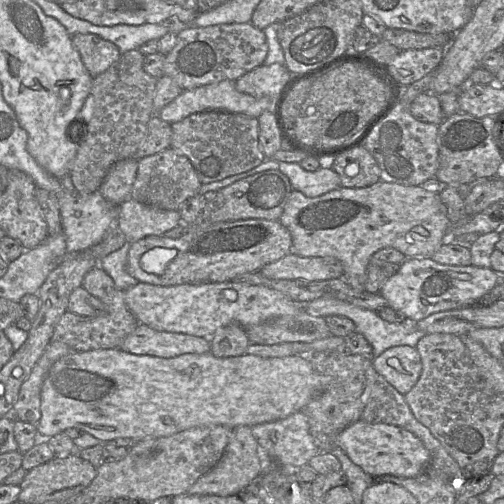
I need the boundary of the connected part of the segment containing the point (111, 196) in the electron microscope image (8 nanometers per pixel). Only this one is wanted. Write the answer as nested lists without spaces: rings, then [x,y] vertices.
[[[127,158],[110,168],[99,188],[101,195],[109,203],[120,206],[131,199],[131,191],[138,171],[138,160]]]

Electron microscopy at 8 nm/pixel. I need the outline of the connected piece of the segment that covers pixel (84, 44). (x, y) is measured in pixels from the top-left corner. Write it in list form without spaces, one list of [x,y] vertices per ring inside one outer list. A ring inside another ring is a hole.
[[[77,33],[72,35],[71,39],[93,78],[105,72],[122,54],[114,43],[95,34]]]

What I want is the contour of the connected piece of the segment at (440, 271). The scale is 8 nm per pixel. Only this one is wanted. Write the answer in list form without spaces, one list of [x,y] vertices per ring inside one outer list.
[[[407,258],[400,264],[398,272],[385,281],[379,294],[387,300],[389,307],[403,312],[408,319],[420,321],[436,312],[476,305],[501,279],[502,276],[492,268],[445,265],[437,263],[432,258]]]

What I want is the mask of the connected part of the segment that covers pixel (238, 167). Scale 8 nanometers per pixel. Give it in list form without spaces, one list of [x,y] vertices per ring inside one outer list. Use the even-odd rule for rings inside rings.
[[[220,110],[194,113],[173,123],[171,148],[190,160],[202,184],[246,172],[266,159],[259,144],[258,119]]]

